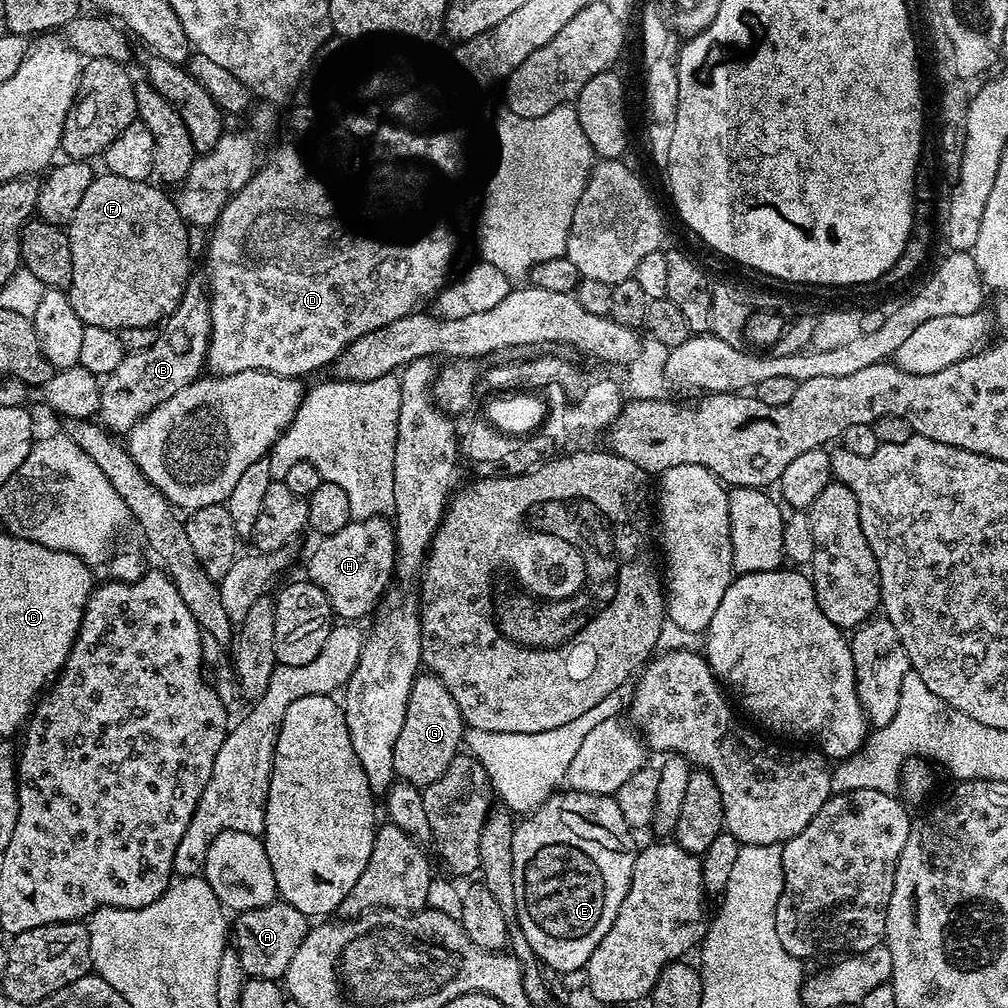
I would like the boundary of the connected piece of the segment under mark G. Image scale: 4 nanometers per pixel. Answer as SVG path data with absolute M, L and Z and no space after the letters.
M417 675L410 690L402 734L398 734L398 742L394 742L394 770L397 777L403 783L421 790L427 788L442 778L442 774L446 774L446 766L450 766L452 759L461 751L465 736L466 725L458 710L458 702L450 698L450 690L442 686L437 676Z

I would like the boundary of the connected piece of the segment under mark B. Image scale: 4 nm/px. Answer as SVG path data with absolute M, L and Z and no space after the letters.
M189 279L178 306L163 325L164 332L162 328L154 343L146 350L127 353L112 373L103 377L98 420L108 432L131 432L143 416L151 414L164 400L201 379L208 358L208 343L212 337L209 299L205 281Z

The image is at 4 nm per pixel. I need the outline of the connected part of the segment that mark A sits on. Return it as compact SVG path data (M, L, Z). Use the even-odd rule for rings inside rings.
M273 902L256 908L253 912L241 912L236 919L236 945L234 951L241 959L242 970L248 978L261 976L264 980L279 981L286 969L290 966L290 960L294 954L298 954L298 948L308 934L310 927L309 917L302 914L302 910L294 910L294 906L283 902Z

